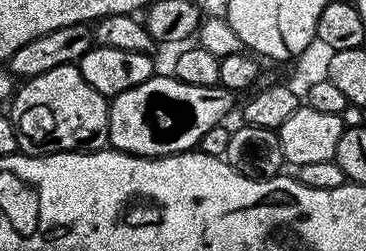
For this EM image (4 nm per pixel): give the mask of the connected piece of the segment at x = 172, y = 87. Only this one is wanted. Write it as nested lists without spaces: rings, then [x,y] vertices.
[[[155,75],[140,83],[140,87],[132,87],[132,91],[124,91],[110,101],[110,140],[109,144],[119,153],[132,153],[135,157],[170,157],[173,153],[191,152],[200,143],[204,131],[212,131],[212,127],[223,124],[236,101],[235,94],[216,84],[212,87],[192,87],[192,83],[184,83],[173,75],[161,77]]]

